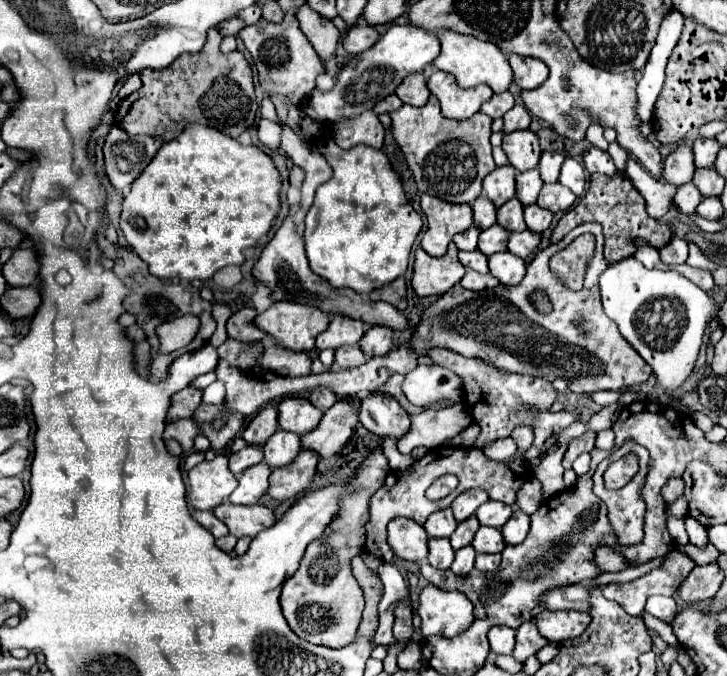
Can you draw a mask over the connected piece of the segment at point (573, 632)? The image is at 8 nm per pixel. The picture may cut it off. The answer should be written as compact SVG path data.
M576 610L540 612L536 618L536 626L540 634L556 644L580 636L586 630L586 624L590 624L590 614Z

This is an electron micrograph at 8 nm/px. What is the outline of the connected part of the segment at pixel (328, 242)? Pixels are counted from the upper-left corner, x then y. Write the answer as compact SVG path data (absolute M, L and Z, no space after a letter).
M328 138L318 144L318 150L330 162L334 176L330 182L318 188L314 204L310 206L304 220L304 242L310 268L314 270L314 274L334 284L334 288L352 288L358 294L370 294L374 288L388 284L388 280L404 276L412 244L418 232L422 230L422 218L408 204L402 190L402 182L392 170L384 152L374 152L374 148L362 148L362 144L358 148L352 148L350 152L342 152L342 148L338 148Z

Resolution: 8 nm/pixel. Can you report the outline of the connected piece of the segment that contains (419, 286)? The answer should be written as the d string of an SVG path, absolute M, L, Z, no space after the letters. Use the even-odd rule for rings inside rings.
M454 244L448 246L448 252L442 258L428 256L422 248L416 250L412 288L418 296L440 296L458 284L462 276L464 268L458 264L458 248Z

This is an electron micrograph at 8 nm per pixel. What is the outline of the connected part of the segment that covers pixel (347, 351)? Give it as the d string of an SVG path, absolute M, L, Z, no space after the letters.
M344 346L344 348L336 348L334 362L340 368L356 368L356 366L362 366L366 358L358 346Z

